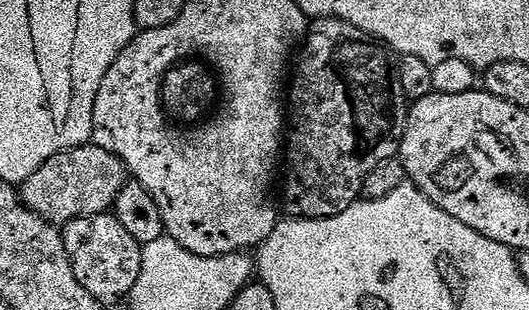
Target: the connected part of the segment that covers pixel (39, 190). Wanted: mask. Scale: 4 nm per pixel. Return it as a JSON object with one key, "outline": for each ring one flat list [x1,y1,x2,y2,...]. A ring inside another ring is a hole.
{"outline":[[92,145,61,151,47,161,23,184,26,207,54,225,64,225,88,215,104,215,116,204,127,182,125,162,107,149]]}

